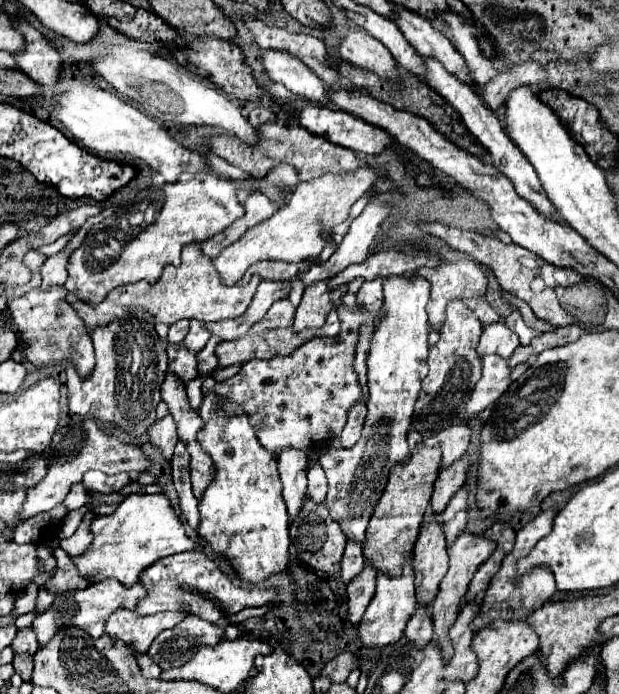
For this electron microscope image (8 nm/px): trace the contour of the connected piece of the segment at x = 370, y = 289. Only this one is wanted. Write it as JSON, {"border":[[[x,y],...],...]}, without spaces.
{"border":[[[382,278],[368,280],[358,290],[358,302],[366,304],[372,312],[378,312],[382,306]]]}

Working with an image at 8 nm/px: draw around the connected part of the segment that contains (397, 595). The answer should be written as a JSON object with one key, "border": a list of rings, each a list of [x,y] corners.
{"border":[[[408,556],[404,566],[402,566],[402,574],[400,576],[390,576],[388,572],[378,572],[376,578],[376,594],[370,600],[364,618],[358,626],[360,638],[366,646],[386,646],[392,644],[396,640],[400,640],[404,626],[408,622],[408,618],[414,614],[416,608],[416,592],[414,592],[414,574],[412,574],[412,558]]]}

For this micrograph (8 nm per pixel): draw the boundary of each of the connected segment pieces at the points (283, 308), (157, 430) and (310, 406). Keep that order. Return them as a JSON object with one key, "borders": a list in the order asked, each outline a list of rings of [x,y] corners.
{"borders":[[[[288,298],[284,300],[278,300],[272,304],[272,308],[268,310],[268,314],[252,328],[252,332],[260,332],[262,328],[268,330],[268,328],[280,328],[280,326],[292,326],[294,322],[294,314],[296,314],[296,308],[292,306],[292,302]]],[[[164,416],[162,420],[156,420],[156,424],[148,430],[148,436],[150,436],[150,442],[158,448],[162,448],[162,454],[166,460],[172,458],[172,452],[174,452],[174,446],[178,442],[178,432],[176,432],[176,424],[172,420],[172,416]]],[[[340,310],[340,334],[336,338],[312,338],[288,356],[274,356],[270,360],[250,360],[242,370],[216,384],[216,392],[226,398],[226,412],[248,414],[256,428],[258,440],[272,454],[284,446],[300,450],[312,444],[326,444],[340,436],[346,424],[346,410],[360,398],[360,386],[352,370],[356,352],[358,328],[362,322],[378,324],[378,314],[352,314]]]]}

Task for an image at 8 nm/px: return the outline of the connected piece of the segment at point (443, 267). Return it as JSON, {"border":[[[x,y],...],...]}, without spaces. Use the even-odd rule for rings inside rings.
{"border":[[[456,260],[456,262],[444,262],[436,268],[424,266],[418,268],[416,272],[418,276],[426,278],[432,284],[428,316],[430,316],[430,326],[434,330],[438,330],[444,320],[444,308],[448,300],[484,296],[488,290],[486,268],[480,266],[478,262]]]}

